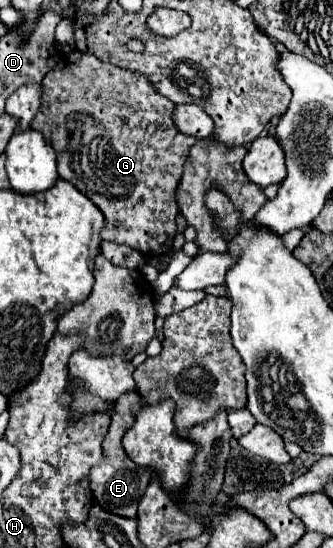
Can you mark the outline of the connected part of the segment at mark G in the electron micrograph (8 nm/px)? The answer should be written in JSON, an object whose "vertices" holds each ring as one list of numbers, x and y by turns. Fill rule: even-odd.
{"vertices":[[78,50,66,54,58,66,46,74,42,88,40,112,34,116,30,128,50,138,58,156,60,178,74,184,104,212,106,228,102,230,102,240,130,246,146,256,168,254,176,236,176,186,182,178,182,164,188,158,188,150,196,144,192,136,182,134,174,126,172,116,176,104,162,98,144,74,106,64]]}

